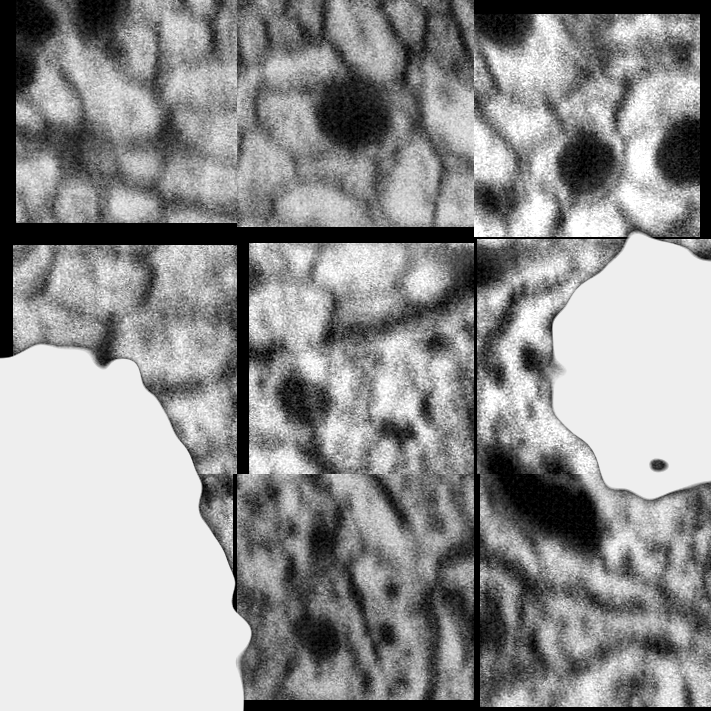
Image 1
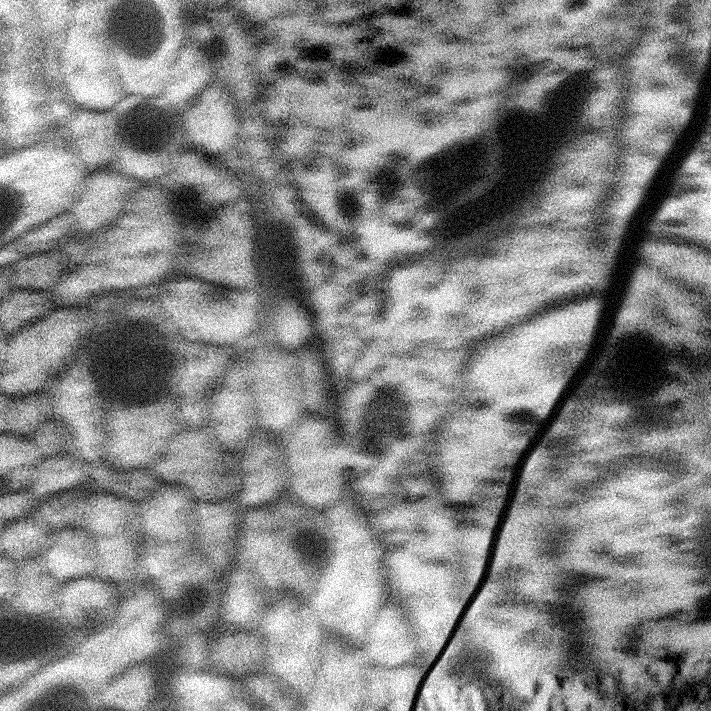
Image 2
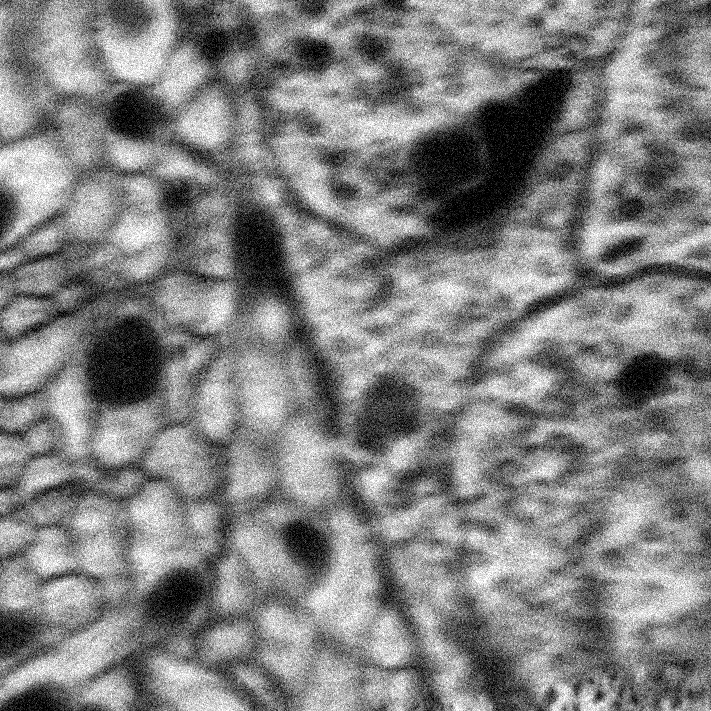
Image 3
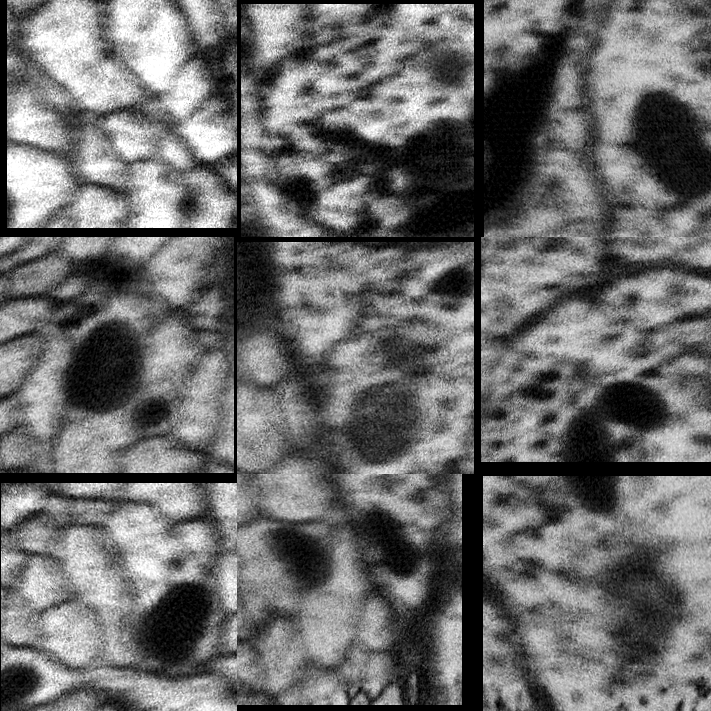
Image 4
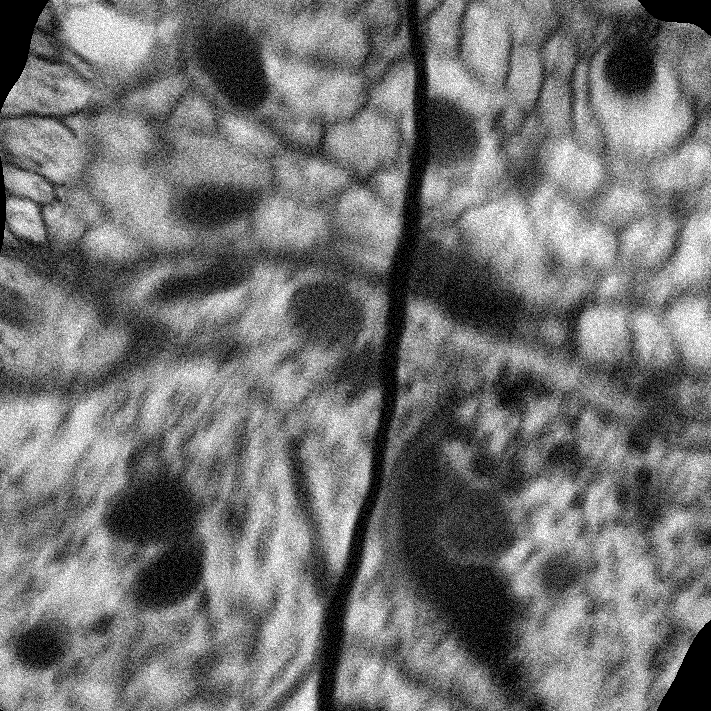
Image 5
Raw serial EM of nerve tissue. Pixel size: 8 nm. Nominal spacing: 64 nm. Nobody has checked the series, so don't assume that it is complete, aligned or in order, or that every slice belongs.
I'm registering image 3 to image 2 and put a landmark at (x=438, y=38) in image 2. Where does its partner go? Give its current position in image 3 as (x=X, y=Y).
(x=423, y=27)

